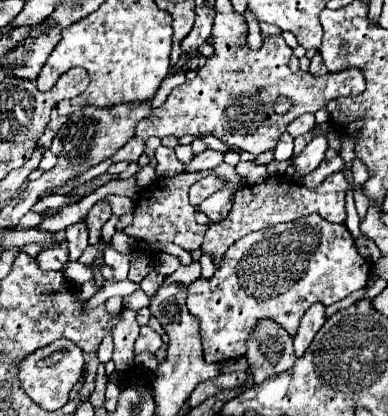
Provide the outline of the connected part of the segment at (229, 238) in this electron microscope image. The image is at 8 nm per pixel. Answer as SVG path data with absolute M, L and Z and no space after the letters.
M341 171L329 175L323 181L323 185L317 189L305 189L289 177L269 177L267 181L259 183L259 185L241 187L235 193L233 209L227 215L227 219L209 225L201 249L203 249L203 253L215 255L215 263L217 263L229 245L233 245L237 239L245 237L251 231L273 227L277 223L295 221L309 213L319 213L323 219L327 219L331 223L343 223L345 221L345 191L347 191L347 187L349 187L349 183Z

